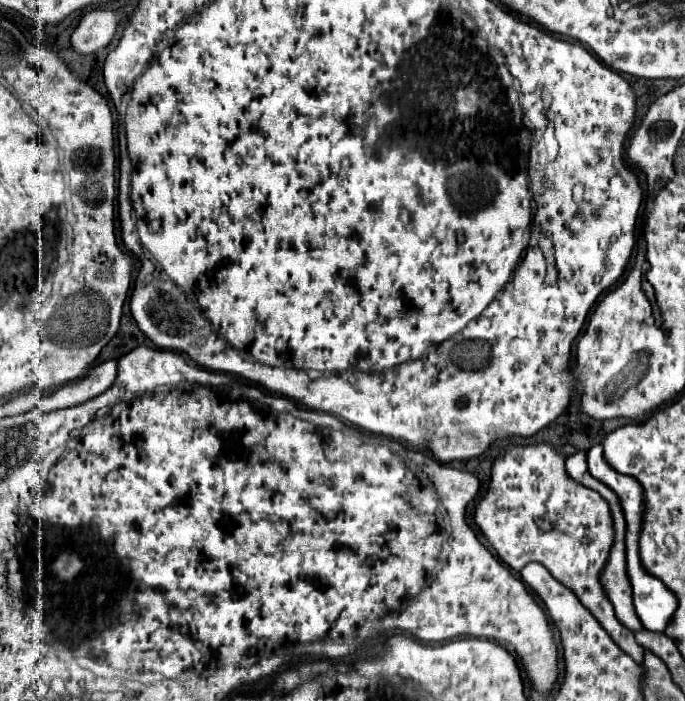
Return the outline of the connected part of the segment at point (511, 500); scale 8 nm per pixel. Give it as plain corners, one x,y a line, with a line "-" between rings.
551,444
507,446
493,460
489,492
477,504
473,520
507,566
521,570
529,562
543,564
589,608
615,644
641,664
645,650
635,642
633,632
617,620
599,580
615,540
609,504
595,490
575,484
563,472
563,460
567,458

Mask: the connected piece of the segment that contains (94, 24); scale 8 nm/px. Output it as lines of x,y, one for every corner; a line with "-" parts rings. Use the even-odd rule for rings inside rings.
89,10
71,34
71,48
77,54
95,54
105,48
123,18
111,10

